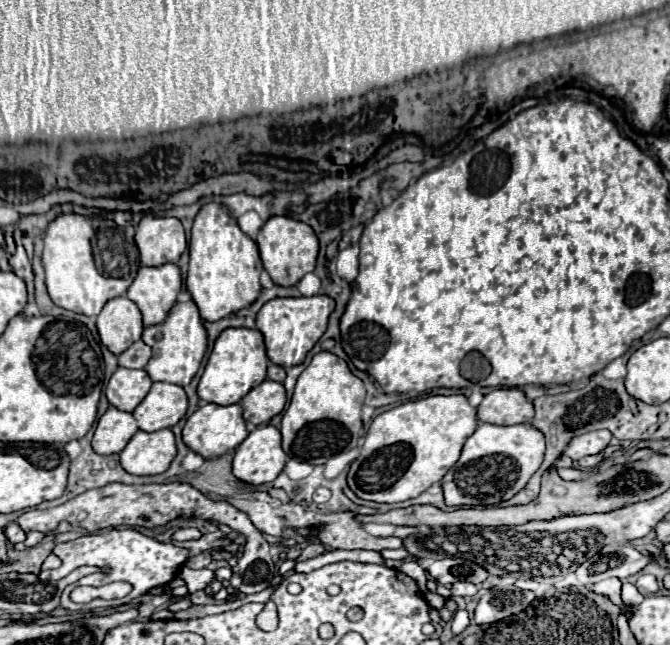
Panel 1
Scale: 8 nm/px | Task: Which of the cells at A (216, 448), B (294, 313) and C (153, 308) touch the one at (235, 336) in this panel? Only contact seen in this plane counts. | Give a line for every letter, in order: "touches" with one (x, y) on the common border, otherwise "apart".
A: touches (219, 404)
B: touches (264, 344)
C: apart

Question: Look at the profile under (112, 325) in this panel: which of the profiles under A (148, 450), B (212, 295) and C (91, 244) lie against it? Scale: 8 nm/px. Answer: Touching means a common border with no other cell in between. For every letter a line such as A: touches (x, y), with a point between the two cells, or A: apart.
A: apart
B: apart
C: touches (107, 301)

